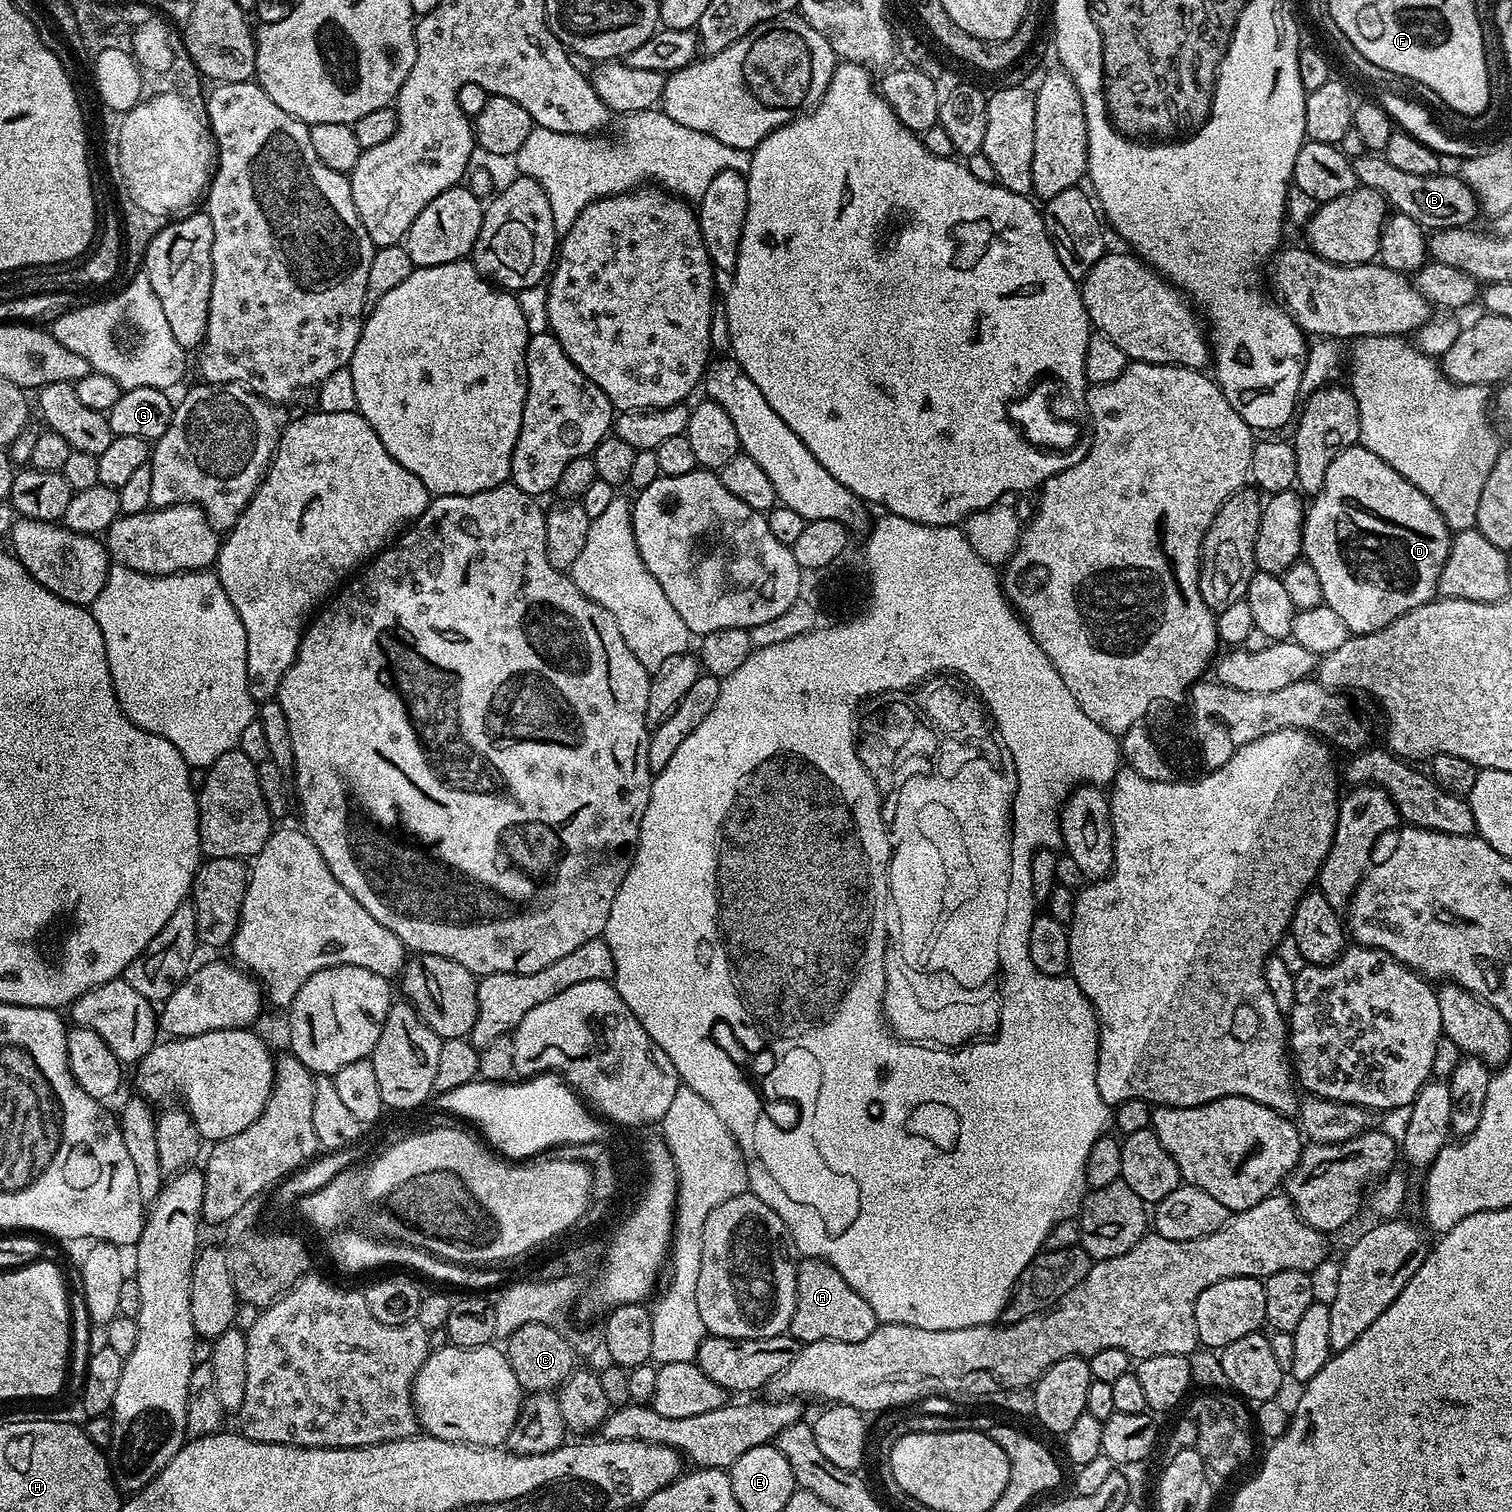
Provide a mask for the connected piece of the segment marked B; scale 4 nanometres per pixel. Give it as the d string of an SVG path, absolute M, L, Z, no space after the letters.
M1363 154L1352 160L1352 169L1357 181L1363 187L1377 192L1384 197L1389 205L1393 204L1396 212L1414 218L1425 230L1439 230L1442 228L1465 227L1475 216L1478 216L1476 196L1470 186L1459 175L1423 176L1422 174L1406 174L1398 170L1398 166L1390 166L1390 162L1380 154Z

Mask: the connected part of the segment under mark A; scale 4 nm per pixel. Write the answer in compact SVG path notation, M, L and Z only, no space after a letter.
M801 1259L796 1266L796 1305L792 1321L788 1324L788 1332L801 1345L823 1340L838 1342L862 1342L862 1338L870 1338L878 1327L874 1310L870 1310L870 1302L858 1294L824 1260Z

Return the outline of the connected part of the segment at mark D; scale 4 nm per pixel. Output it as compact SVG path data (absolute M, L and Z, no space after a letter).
M1353 446L1342 450L1342 454L1338 454L1338 458L1334 458L1334 462L1330 462L1330 466L1326 470L1326 482L1322 482L1322 490L1314 493L1311 500L1304 514L1302 556L1310 566L1314 566L1314 574L1318 574L1318 582L1322 582L1324 603L1330 610L1334 610L1334 614L1338 614L1338 618L1342 618L1342 622L1346 622L1349 633L1380 632L1390 621L1396 620L1402 614L1406 614L1418 606L1427 604L1437 595L1442 566L1448 557L1453 533L1450 531L1448 523L1442 518L1440 511L1434 506L1434 502L1430 502L1430 498L1426 498L1426 494L1422 494L1422 490L1415 488L1406 477L1398 474L1398 470L1394 470L1389 464L1382 462L1382 458L1378 458L1378 454L1366 450L1363 446Z

